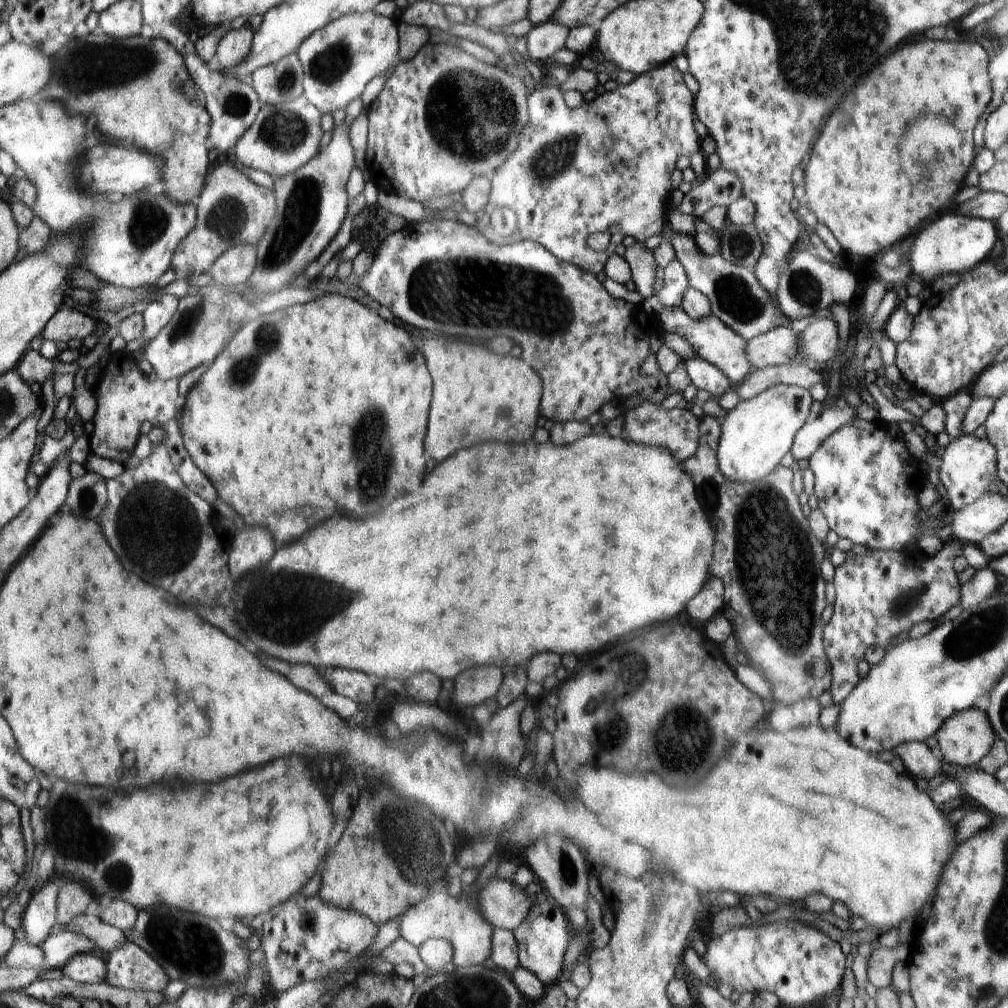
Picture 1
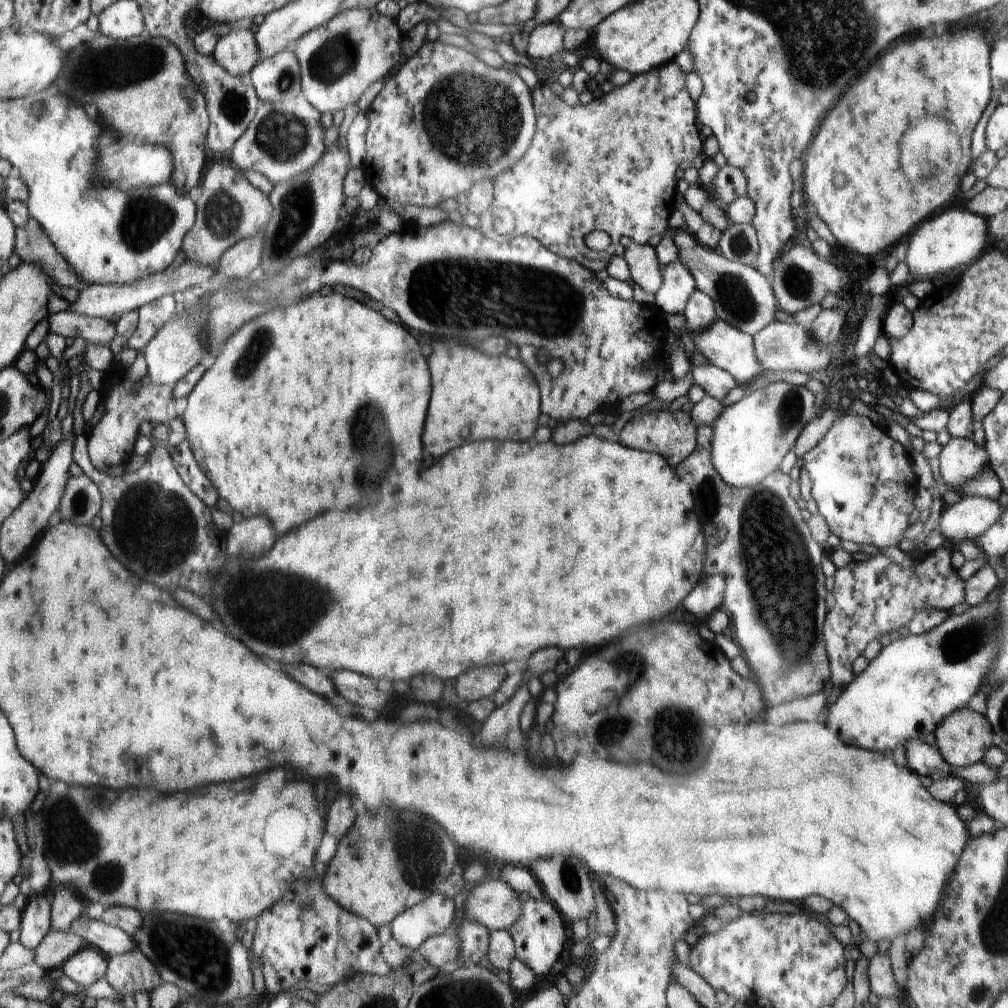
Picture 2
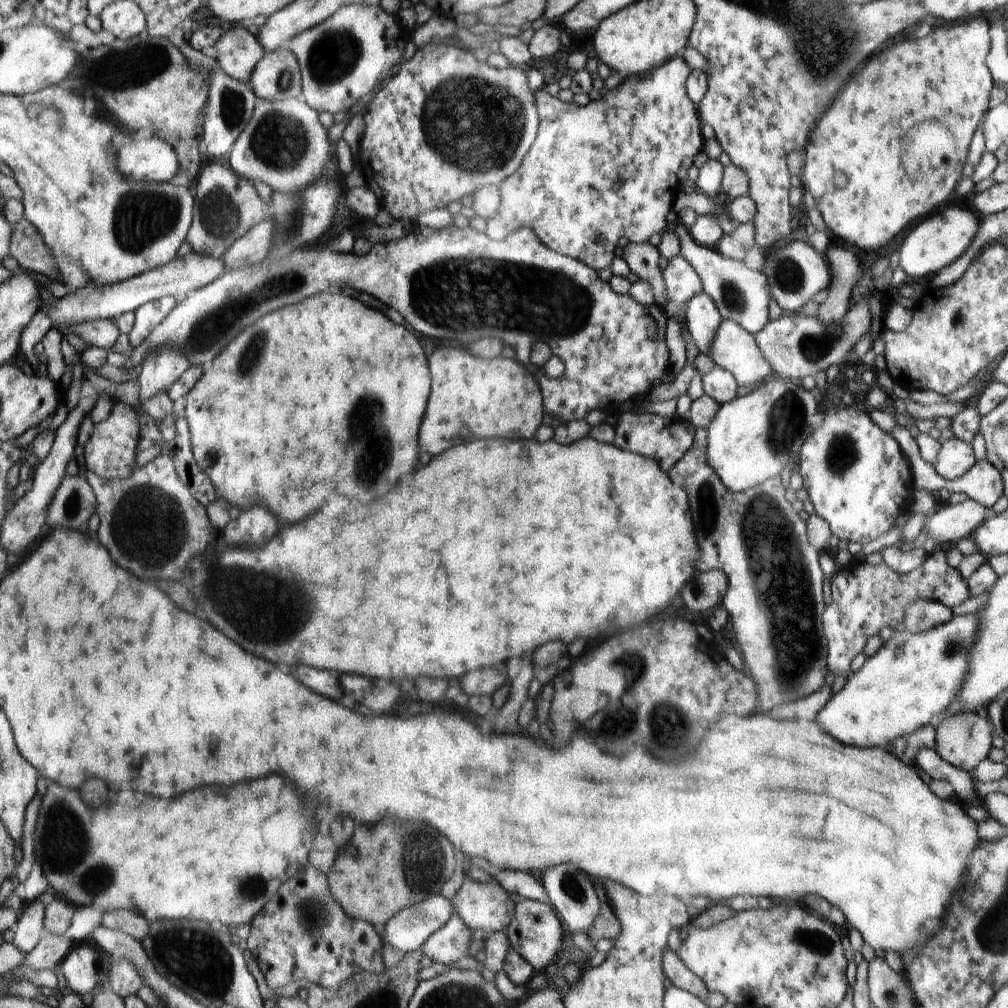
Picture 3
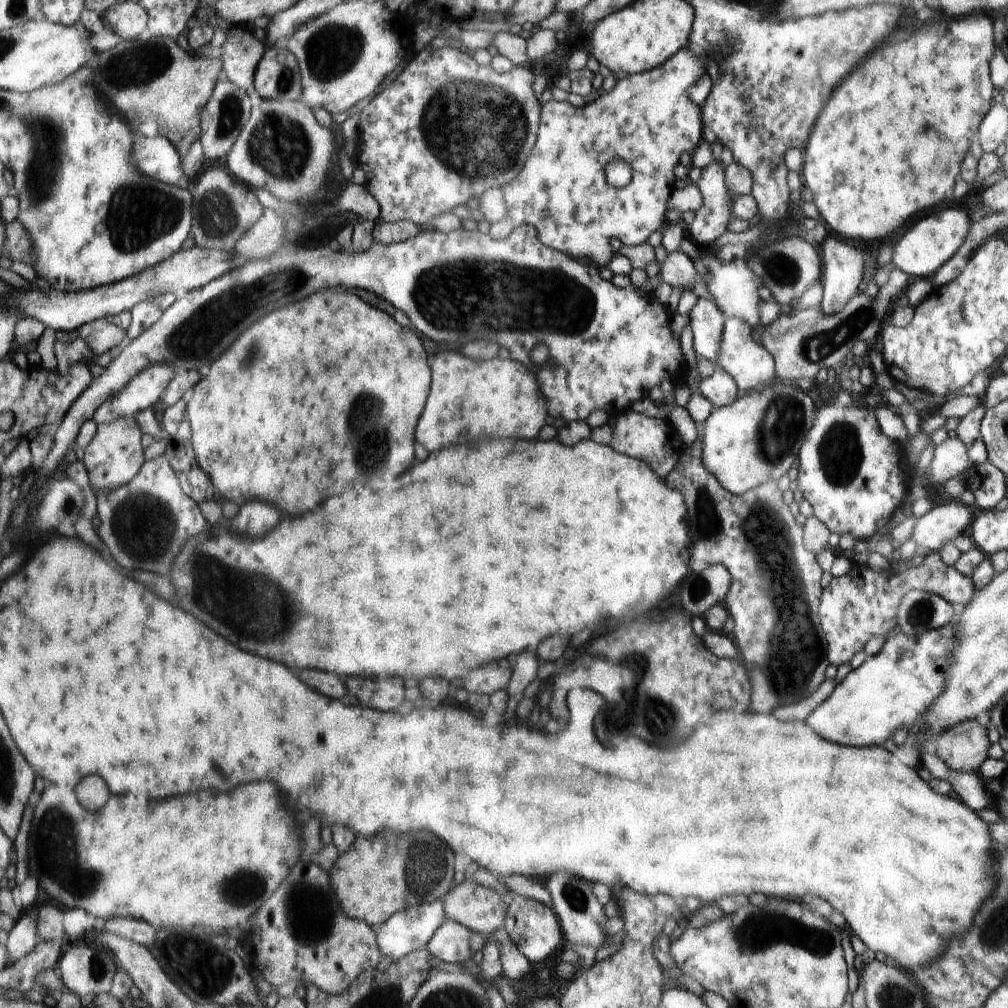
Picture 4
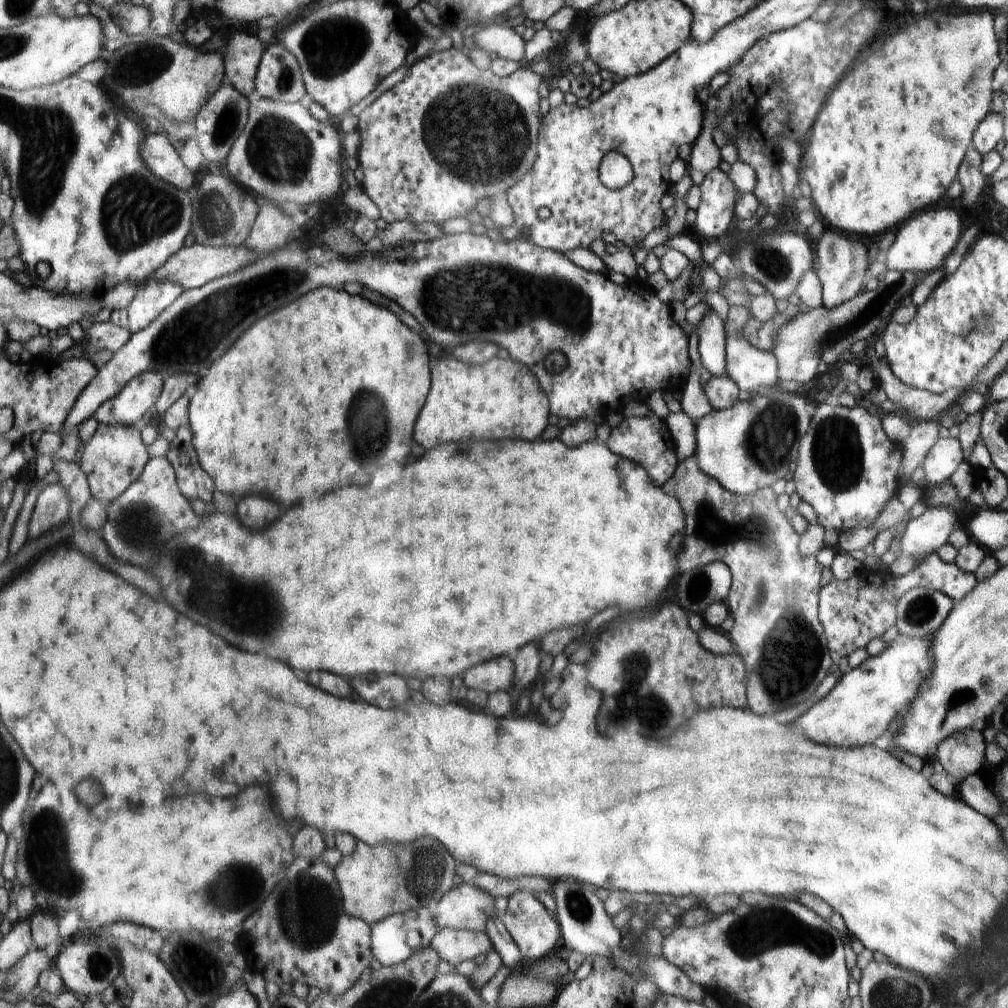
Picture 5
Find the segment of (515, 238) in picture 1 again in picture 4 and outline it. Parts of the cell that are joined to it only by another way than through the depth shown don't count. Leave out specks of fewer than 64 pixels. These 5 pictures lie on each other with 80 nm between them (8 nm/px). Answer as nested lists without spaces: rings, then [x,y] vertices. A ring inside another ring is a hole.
[[[692,47],[684,49],[683,51],[678,51],[674,56],[671,56],[666,63],[662,63],[659,67],[653,68],[651,71],[633,75],[623,75],[617,79],[616,85],[610,92],[601,92],[601,96],[598,99],[588,102],[583,107],[577,107],[568,101],[559,102],[555,99],[550,99],[546,102],[543,106],[542,122],[540,123],[539,138],[536,146],[533,148],[523,170],[519,172],[514,180],[501,189],[506,203],[507,215],[503,219],[492,223],[488,234],[496,240],[506,239],[516,227],[530,225],[537,230],[538,237],[542,244],[556,249],[561,253],[567,253],[569,257],[583,257],[584,259],[591,261],[596,268],[602,268],[602,266],[606,266],[604,264],[604,258],[610,260],[610,256],[612,256],[610,248],[606,248],[606,244],[608,244],[612,238],[620,238],[620,244],[639,245],[642,244],[642,242],[646,242],[648,236],[650,236],[652,232],[656,232],[658,228],[661,228],[662,230],[664,216],[666,216],[666,200],[670,198],[670,192],[674,190],[674,182],[677,182],[678,180],[676,176],[674,176],[674,168],[676,168],[676,164],[680,162],[680,156],[682,156],[684,152],[689,152],[690,155],[693,154],[696,150],[696,144],[698,144],[700,138],[702,138],[700,107],[692,102],[692,99],[688,94],[688,88],[690,88],[690,85],[693,82],[696,82],[697,78],[700,78],[702,73],[706,73],[707,60],[715,58],[716,64],[718,61],[724,61],[723,56],[719,56],[721,49],[712,51],[707,55],[702,53],[700,58],[694,54],[696,50],[697,48]],[[616,158],[624,160],[624,162],[630,166],[632,171],[631,181],[622,188],[614,188],[614,186],[608,184],[607,178],[605,177],[606,164],[612,162],[612,160],[616,160]]]

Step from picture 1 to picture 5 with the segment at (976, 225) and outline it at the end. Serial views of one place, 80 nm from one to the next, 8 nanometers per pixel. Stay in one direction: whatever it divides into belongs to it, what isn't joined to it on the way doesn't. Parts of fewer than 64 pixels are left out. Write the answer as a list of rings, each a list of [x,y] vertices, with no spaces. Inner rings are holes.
[[[926,208],[920,210],[917,214],[910,216],[896,229],[895,240],[890,248],[882,253],[882,261],[888,270],[928,272],[935,271],[942,267],[944,258],[951,254],[960,239],[964,225],[960,224],[960,214],[954,210],[946,210],[946,208]]]

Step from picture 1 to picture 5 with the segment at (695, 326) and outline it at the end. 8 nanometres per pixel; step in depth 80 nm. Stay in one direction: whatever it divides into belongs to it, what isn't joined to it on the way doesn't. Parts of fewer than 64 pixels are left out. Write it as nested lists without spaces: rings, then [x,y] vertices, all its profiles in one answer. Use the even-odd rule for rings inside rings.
[[[730,306],[728,314],[728,329],[726,330],[726,371],[727,376],[739,386],[739,390],[744,390],[749,394],[765,392],[779,386],[780,376],[778,376],[778,362],[776,356],[770,352],[764,352],[754,348],[744,336],[742,328],[748,322],[751,314],[748,308],[742,306]]]

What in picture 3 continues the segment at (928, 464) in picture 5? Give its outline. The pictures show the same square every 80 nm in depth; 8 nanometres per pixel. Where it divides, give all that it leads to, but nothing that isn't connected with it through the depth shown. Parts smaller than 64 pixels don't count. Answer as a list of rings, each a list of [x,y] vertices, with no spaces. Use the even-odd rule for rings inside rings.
[[[952,437],[941,444],[933,466],[942,478],[954,480],[966,474],[976,461],[971,445]]]

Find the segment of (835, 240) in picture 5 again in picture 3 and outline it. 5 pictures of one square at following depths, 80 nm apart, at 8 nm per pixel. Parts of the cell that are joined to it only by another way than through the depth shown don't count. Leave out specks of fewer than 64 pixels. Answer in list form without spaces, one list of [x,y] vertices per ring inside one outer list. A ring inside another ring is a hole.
[[[829,244],[823,254],[831,270],[831,283],[825,301],[819,306],[816,318],[826,325],[842,322],[851,305],[852,287],[859,280],[859,260],[840,245]]]

